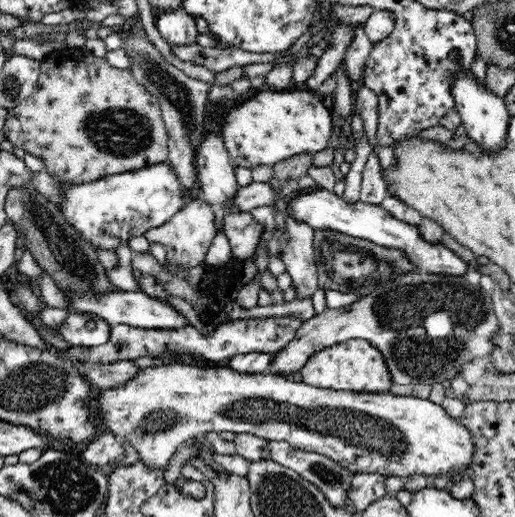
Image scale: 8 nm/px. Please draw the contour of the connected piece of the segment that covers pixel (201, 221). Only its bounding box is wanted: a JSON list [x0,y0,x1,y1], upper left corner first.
[144,197,220,270]

